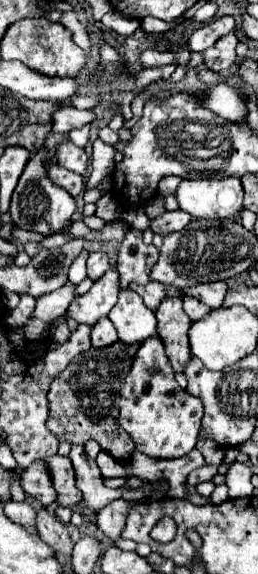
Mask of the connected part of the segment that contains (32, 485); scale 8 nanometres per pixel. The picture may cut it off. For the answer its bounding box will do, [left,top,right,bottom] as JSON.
[20,459,56,507]

